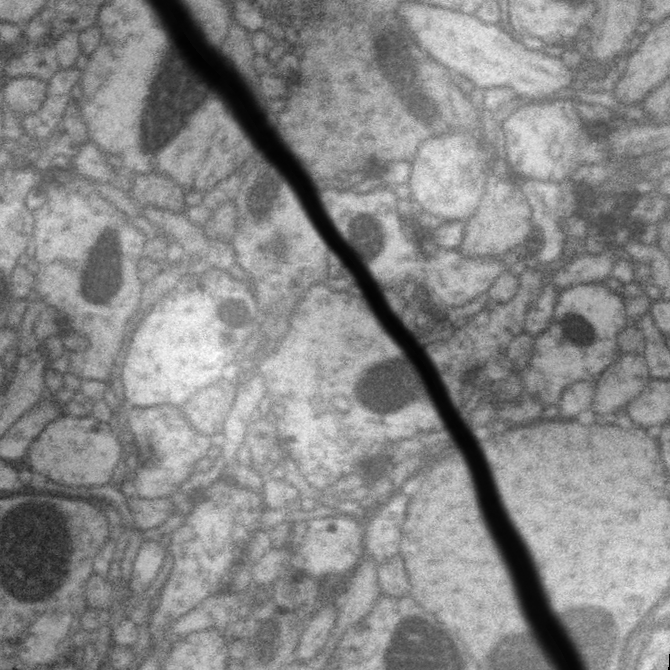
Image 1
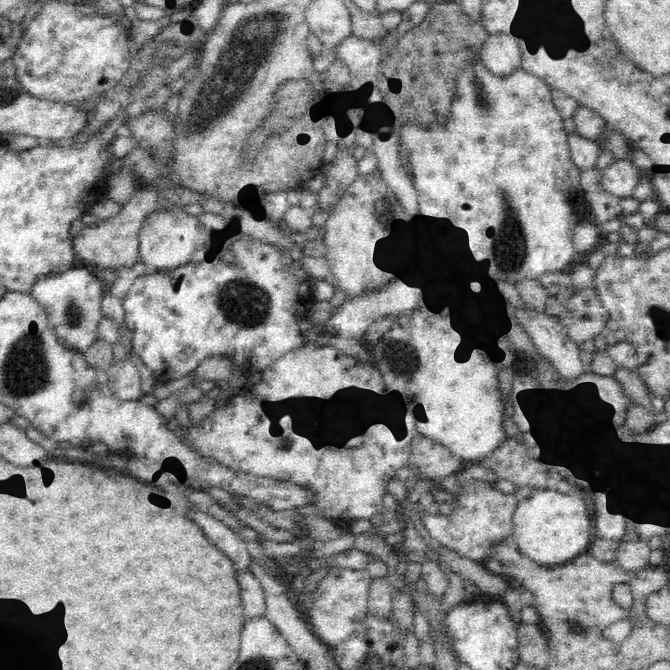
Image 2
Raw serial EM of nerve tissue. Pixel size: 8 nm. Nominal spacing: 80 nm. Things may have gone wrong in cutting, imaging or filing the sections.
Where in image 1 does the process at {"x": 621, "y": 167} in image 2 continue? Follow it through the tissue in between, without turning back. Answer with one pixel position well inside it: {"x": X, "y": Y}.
{"x": 24, "y": 94}

